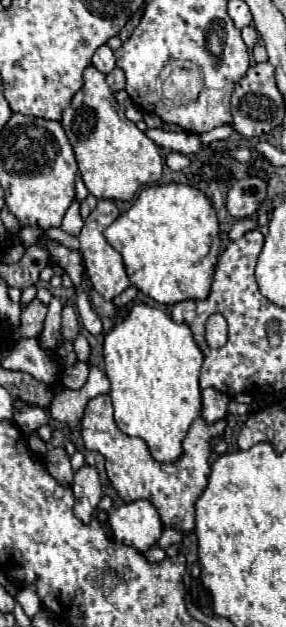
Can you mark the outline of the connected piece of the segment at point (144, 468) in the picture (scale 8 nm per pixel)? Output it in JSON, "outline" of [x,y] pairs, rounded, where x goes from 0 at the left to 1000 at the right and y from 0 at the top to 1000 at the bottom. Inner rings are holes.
{"outline":[[[353,628],[353,632],[332,632],[304,641],[304,651],[297,651],[297,676],[290,676],[290,699],[297,699],[297,711],[311,718],[339,718],[367,727],[374,740],[374,759],[395,772],[395,778],[409,781],[409,788],[437,797],[437,801],[465,801],[465,797],[521,797],[563,820],[563,833],[577,839],[598,839],[598,842],[626,842],[640,848],[661,848],[675,845],[682,839],[682,801],[689,794],[703,791],[703,781],[717,781],[724,769],[731,769],[731,753],[738,753],[738,743],[731,743],[731,727],[738,727],[738,702],[766,699],[794,679],[794,670],[773,667],[745,676],[724,676],[710,667],[689,667],[668,683],[661,683],[661,692],[640,705],[640,724],[626,730],[626,737],[612,740],[556,740],[528,721],[514,718],[514,708],[493,702],[493,699],[458,699],[444,695],[437,689],[423,689],[409,683],[399,670],[399,654],[381,635],[381,628]]]}

